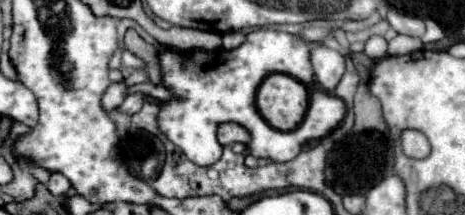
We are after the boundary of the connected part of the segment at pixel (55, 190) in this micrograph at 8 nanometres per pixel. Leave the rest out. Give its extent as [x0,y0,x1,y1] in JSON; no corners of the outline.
[47,173,71,195]

